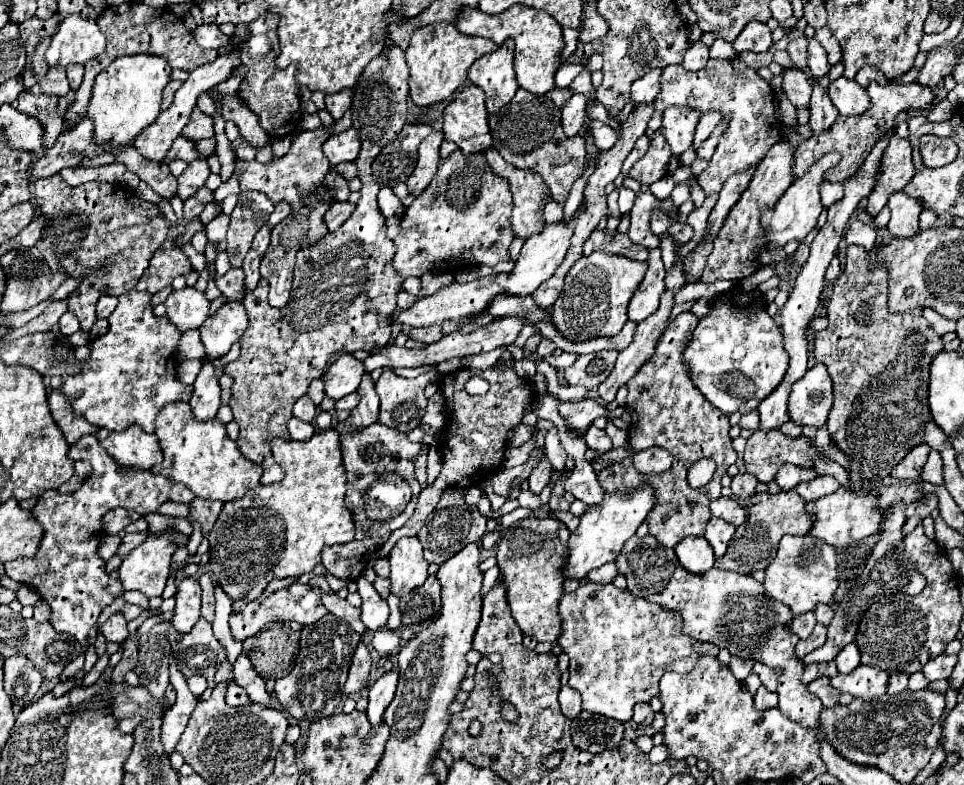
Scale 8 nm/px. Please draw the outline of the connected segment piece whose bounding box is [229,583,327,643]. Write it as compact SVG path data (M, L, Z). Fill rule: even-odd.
M291 585L287 589L279 589L273 591L269 597L265 599L255 599L255 601L245 601L245 599L237 599L233 601L233 613L229 617L229 625L231 625L231 635L235 641L245 641L249 637L253 637L255 633L259 633L267 623L273 621L297 621L301 625L311 625L315 621L319 621L321 617L327 615L327 609L321 605L321 589L319 587L311 587L311 585Z

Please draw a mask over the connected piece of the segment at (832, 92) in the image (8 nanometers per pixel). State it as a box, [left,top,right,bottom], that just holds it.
[829,77,869,115]

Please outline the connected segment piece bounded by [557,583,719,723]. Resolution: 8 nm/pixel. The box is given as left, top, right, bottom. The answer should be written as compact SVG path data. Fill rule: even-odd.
M585 583L573 593L565 593L559 603L559 615L563 619L563 633L559 637L559 645L569 655L569 685L577 689L583 697L583 709L589 713L599 713L621 723L633 717L633 707L637 703L649 703L659 695L659 681L667 671L689 673L697 659L703 655L717 657L717 645L701 643L683 633L681 619L677 613L669 613L657 609L657 605L649 605L643 597L635 597L629 589L617 589L615 585L599 585Z

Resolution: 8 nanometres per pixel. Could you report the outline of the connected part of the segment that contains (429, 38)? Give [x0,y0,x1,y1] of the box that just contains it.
[407,23,497,107]

